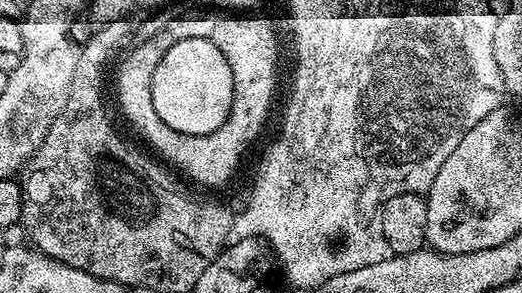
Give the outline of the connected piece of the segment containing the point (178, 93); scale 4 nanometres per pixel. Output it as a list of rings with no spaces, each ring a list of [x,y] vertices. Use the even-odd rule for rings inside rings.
[[[211,38],[180,40],[179,44],[167,50],[155,68],[153,92],[159,120],[163,120],[163,124],[167,124],[172,133],[194,136],[210,134],[219,128],[219,124],[223,124],[232,106],[231,65],[227,64],[223,52],[219,52]]]

